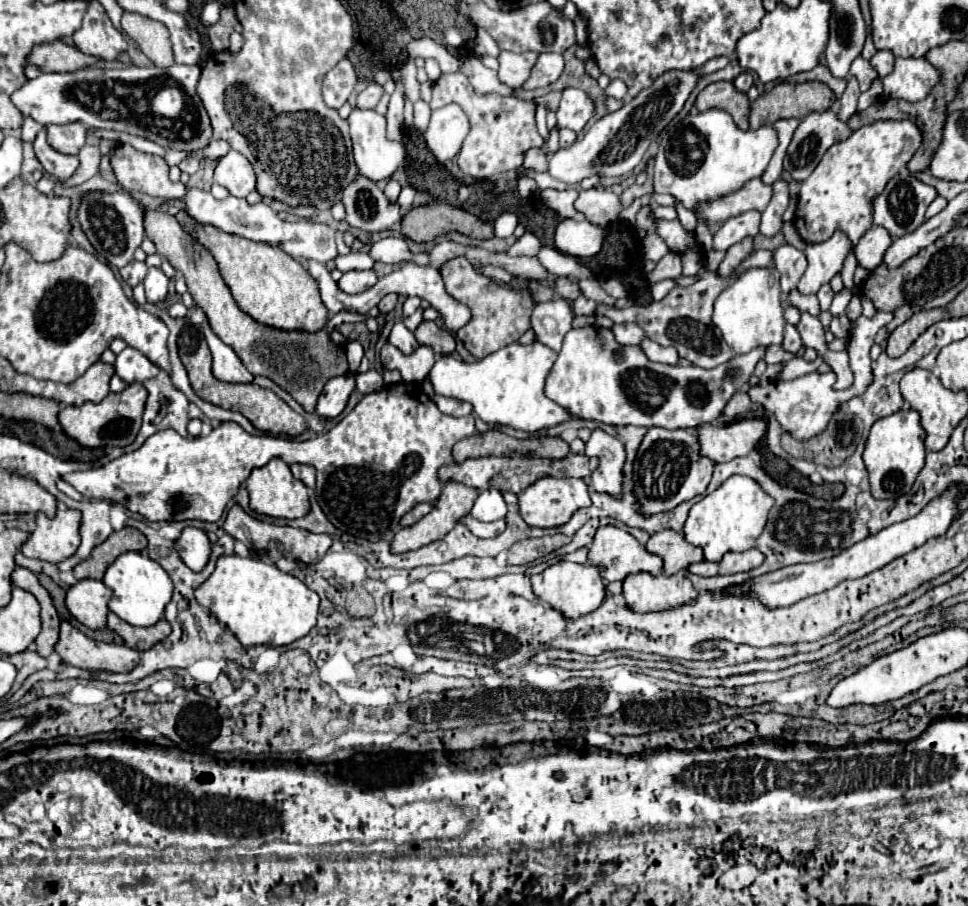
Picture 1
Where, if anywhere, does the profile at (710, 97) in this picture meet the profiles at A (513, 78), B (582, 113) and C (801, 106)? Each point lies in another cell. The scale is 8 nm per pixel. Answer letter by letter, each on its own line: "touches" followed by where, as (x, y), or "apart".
A: apart
B: apart
C: touches (749, 115)

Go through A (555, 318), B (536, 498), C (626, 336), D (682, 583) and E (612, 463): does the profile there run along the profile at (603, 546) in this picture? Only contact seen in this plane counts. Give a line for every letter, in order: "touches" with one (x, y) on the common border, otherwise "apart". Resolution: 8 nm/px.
A: apart
B: apart
C: apart
D: touches (641, 571)
E: apart

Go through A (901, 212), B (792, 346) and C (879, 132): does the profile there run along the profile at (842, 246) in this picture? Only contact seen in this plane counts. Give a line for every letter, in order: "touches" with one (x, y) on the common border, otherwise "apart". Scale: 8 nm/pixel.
A: apart
B: apart
C: touches (832, 235)

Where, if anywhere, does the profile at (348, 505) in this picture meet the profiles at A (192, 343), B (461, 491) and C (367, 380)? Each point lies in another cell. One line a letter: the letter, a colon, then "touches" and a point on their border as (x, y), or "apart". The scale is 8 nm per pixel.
A: touches (269, 434)
B: touches (439, 494)
C: touches (374, 391)

